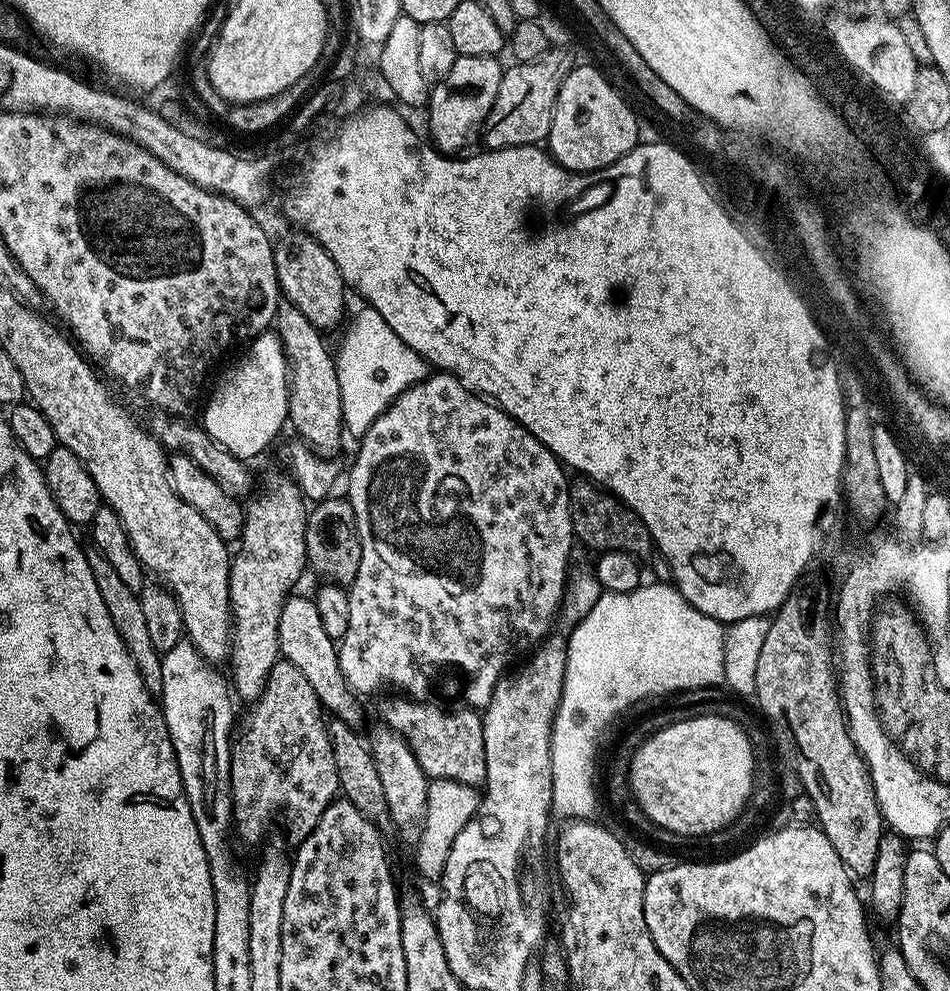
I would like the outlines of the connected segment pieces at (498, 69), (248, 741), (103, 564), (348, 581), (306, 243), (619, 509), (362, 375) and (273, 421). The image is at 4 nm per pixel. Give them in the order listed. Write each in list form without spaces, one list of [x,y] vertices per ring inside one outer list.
[[[457,55],[456,61],[446,78],[429,91],[426,105],[426,112],[428,112],[428,132],[432,135],[433,141],[431,140],[431,143],[434,145],[436,151],[445,154],[460,154],[468,150],[463,150],[463,148],[468,148],[475,140],[477,143],[481,139],[484,131],[484,123],[494,106],[494,98],[498,98],[498,86],[504,77],[504,68],[502,64],[499,64],[500,62],[494,56],[466,57]]]
[[[283,658],[270,670],[268,685],[251,708],[244,729],[239,729],[232,745],[230,786],[235,835],[259,845],[269,835],[268,827],[276,815],[284,812],[284,820],[296,838],[306,837],[340,792],[326,713],[302,670]]]
[[[94,546],[84,548],[90,570],[94,574],[94,582],[98,582],[98,594],[102,594],[102,602],[106,602],[106,610],[110,614],[110,622],[114,622],[114,630],[122,638],[134,666],[138,666],[138,674],[142,674],[142,682],[147,686],[153,697],[162,694],[162,654],[154,646],[146,626],[146,618],[142,615],[142,602],[139,595],[122,578],[118,578],[114,566],[106,562],[106,558]]]
[[[329,495],[311,505],[306,526],[307,567],[325,576],[325,581],[337,586],[350,586],[358,574],[358,562],[362,562],[362,546],[354,518],[354,506],[343,495],[336,495]]]
[[[288,230],[281,240],[275,241],[272,253],[278,274],[280,291],[287,303],[294,305],[314,327],[327,330],[344,316],[344,276],[338,270],[334,258],[322,245],[303,230]]]
[[[580,478],[569,487],[568,501],[572,511],[572,534],[577,541],[580,540],[588,548],[593,548],[593,553],[599,554],[610,550],[629,552],[637,558],[648,558],[653,555],[654,545],[650,530],[634,514],[634,510],[626,507],[617,496],[605,492],[599,484],[593,484],[587,478]]]
[[[364,306],[352,320],[344,342],[335,353],[338,390],[342,390],[342,418],[347,435],[359,438],[408,388],[430,374],[428,361],[423,360],[390,326],[378,310]]]
[[[275,331],[257,336],[243,349],[244,357],[221,378],[204,408],[202,427],[214,442],[218,442],[239,460],[251,461],[251,456],[264,452],[272,439],[289,423],[288,394],[290,373],[284,347]]]

